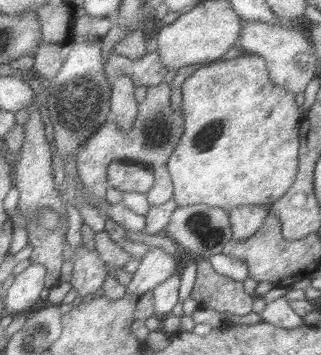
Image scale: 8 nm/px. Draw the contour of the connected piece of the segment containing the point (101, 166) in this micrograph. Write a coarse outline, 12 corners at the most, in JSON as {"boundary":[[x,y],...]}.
{"boundary":[[168,83],[148,87],[128,131],[108,123],[82,143],[76,169],[104,203],[108,165],[166,167],[184,131]]}

